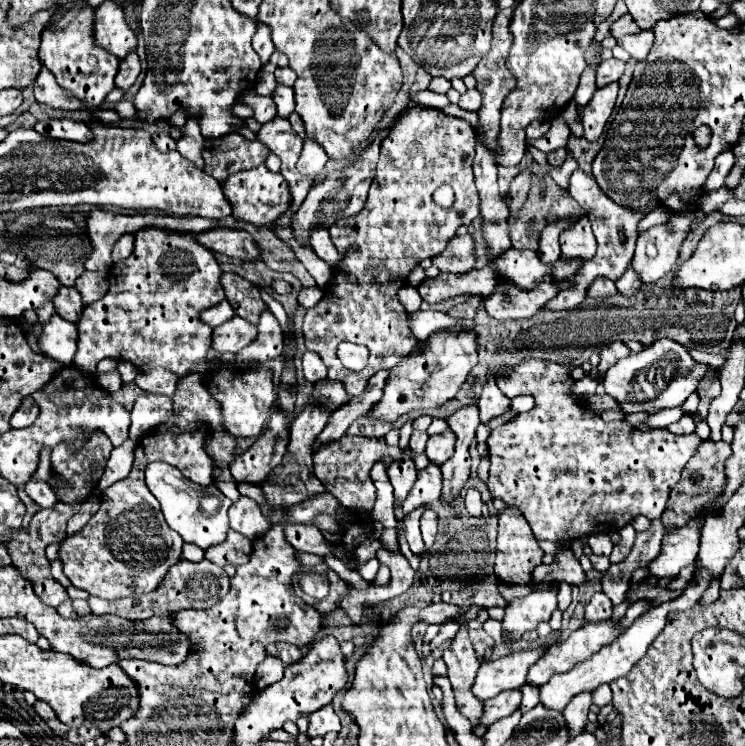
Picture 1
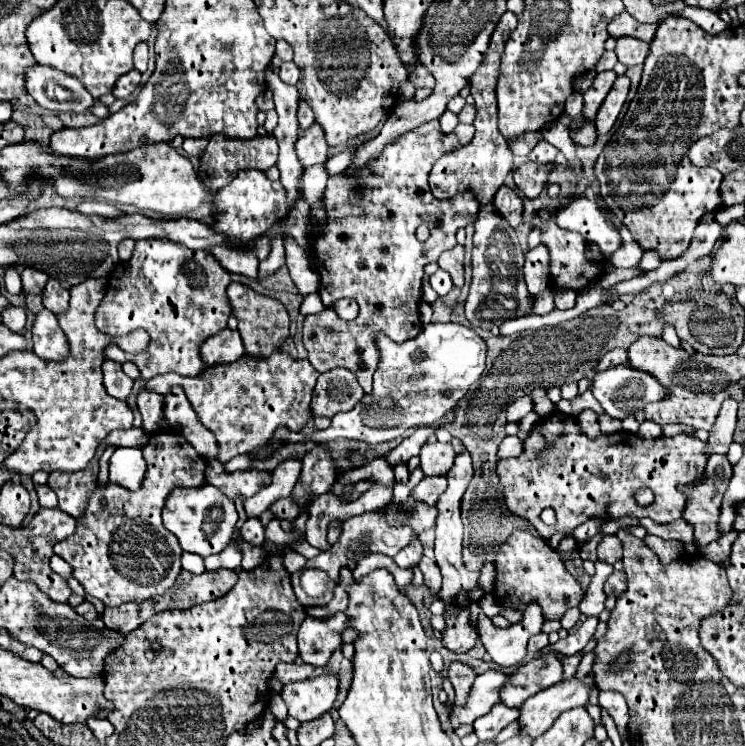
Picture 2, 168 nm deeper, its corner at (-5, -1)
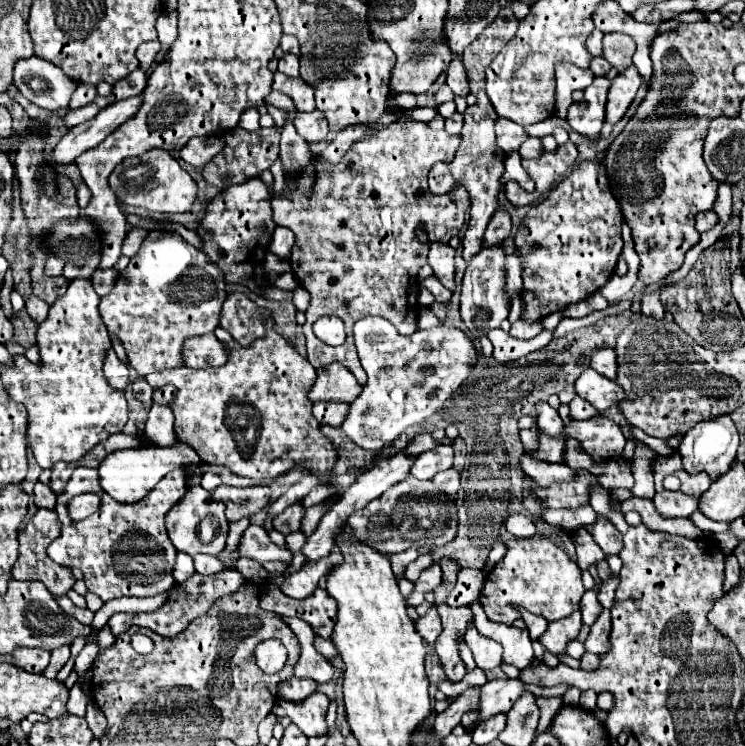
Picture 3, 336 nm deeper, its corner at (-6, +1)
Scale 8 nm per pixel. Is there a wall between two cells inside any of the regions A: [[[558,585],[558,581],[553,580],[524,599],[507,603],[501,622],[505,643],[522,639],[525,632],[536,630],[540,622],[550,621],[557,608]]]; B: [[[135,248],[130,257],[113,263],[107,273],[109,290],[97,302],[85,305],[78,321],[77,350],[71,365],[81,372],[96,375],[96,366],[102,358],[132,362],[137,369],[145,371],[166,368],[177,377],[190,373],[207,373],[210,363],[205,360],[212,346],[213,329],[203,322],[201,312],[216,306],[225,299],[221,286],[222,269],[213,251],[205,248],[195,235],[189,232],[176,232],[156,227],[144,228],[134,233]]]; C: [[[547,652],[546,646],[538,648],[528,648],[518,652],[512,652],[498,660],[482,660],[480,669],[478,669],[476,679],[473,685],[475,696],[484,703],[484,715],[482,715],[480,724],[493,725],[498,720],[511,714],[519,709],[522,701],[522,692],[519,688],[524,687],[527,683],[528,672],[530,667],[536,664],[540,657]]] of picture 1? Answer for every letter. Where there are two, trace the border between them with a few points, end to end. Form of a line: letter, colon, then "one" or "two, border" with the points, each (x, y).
A: one
B: one
C: two, border (518, 689), (503, 689), (496, 695), (483, 701)

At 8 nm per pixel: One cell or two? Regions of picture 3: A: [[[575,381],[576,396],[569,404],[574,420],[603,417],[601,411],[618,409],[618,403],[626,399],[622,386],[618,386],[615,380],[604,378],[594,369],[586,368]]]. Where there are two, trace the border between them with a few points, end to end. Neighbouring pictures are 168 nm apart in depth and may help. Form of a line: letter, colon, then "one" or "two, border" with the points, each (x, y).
A: two, border (576, 394), (585, 398), (600, 411)

